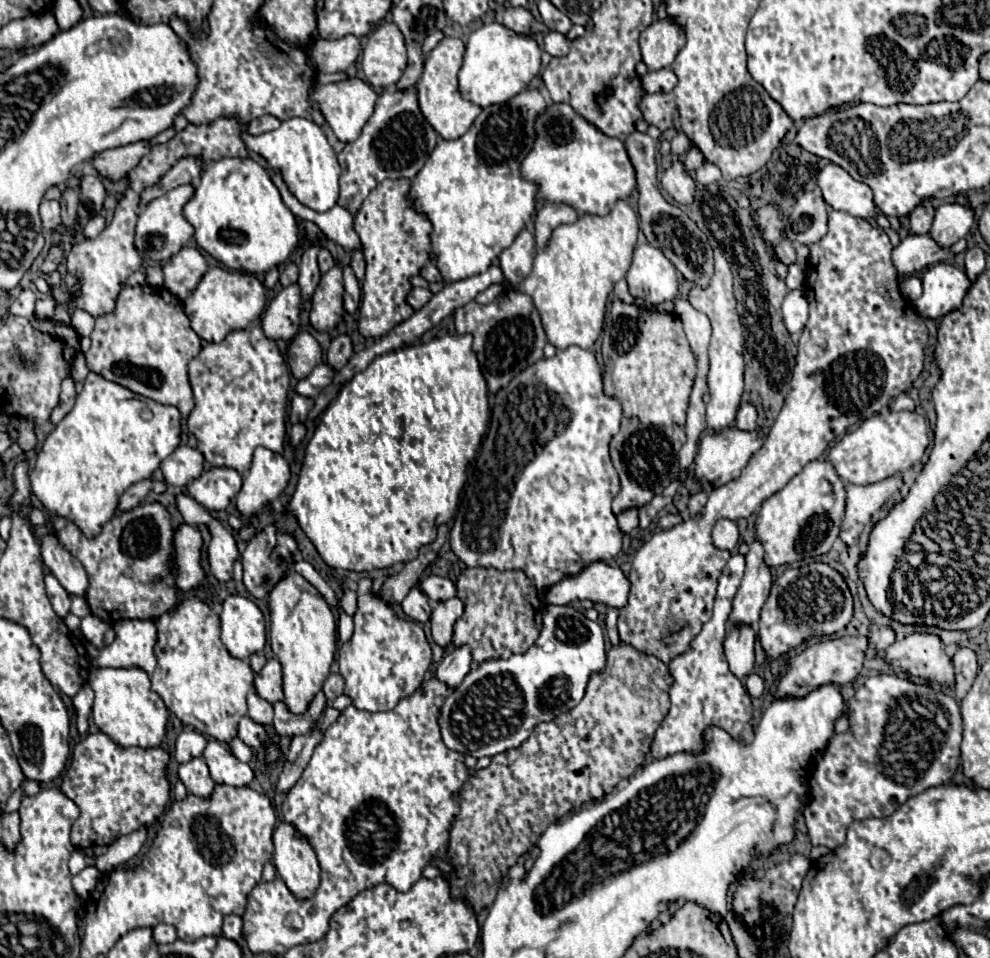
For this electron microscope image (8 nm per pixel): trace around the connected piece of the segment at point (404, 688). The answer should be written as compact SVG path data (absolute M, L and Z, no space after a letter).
M372 580L358 582L358 608L352 616L354 634L340 648L340 674L346 680L344 694L352 698L358 710L382 712L392 710L400 698L410 696L424 680L424 672L432 664L432 650L418 622L400 620L392 606L372 592Z

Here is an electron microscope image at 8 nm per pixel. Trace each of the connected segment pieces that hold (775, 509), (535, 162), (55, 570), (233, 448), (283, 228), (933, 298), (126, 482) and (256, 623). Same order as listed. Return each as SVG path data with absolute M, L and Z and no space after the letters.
M812 460L796 474L780 492L764 500L756 518L756 538L764 546L764 562L782 566L802 560L804 556L820 556L830 552L842 528L846 508L846 490L828 460Z
M552 102L548 106L548 112L536 120L538 128L538 138L536 144L532 146L532 152L524 158L522 162L522 176L534 184L538 184L538 194L550 202L564 202L580 212L586 214L598 214L606 216L618 200L628 200L632 190L636 188L636 170L628 158L628 152L624 144L616 138L604 136L600 130L592 128L586 120L580 120L568 104L556 104Z
M40 508L32 512L32 528L36 536L40 536L42 558L46 568L58 578L58 582L68 594L86 598L88 576L80 560L76 560L70 552L64 552L64 548L60 548L60 542L56 540L56 536L52 536L52 530L46 524L46 512L42 512Z
M256 324L246 330L230 332L218 344L204 344L200 354L188 364L190 384L194 390L194 410L188 416L188 430L198 440L198 450L212 466L234 468L246 472L252 462L252 454L258 446L282 454L286 444L286 410L290 392L290 370L274 340L268 340L262 328Z
M220 158L216 162L208 162L198 188L184 206L182 214L194 228L196 244L232 270L250 274L268 272L270 268L284 264L298 244L298 226L294 214L282 202L280 192L270 180L268 172L252 158Z
M940 262L928 266L922 274L922 296L914 300L914 308L920 316L942 318L952 308L960 308L968 288L970 280L952 264Z
M90 372L84 380L84 388L76 398L74 408L54 426L42 450L38 452L38 460L30 472L30 486L44 510L52 510L52 514L72 520L84 536L94 538L114 516L122 492L138 480L150 478L160 462L170 456L178 444L180 412L174 406L148 400L116 382L104 380L96 372Z
M228 596L222 604L222 642L230 656L246 660L266 644L266 620L260 608L244 596Z

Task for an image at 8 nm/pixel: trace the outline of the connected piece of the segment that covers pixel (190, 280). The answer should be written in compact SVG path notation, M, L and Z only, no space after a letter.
M184 246L176 256L162 262L164 272L164 286L180 300L186 300L194 288L198 286L200 278L206 274L208 264L198 248Z

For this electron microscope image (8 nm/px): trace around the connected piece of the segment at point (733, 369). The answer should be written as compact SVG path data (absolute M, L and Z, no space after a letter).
M714 250L714 278L708 288L692 288L690 290L690 304L704 312L712 324L712 340L708 346L710 358L710 372L708 372L708 392L710 402L706 404L706 422L708 428L714 432L722 432L736 422L736 412L740 406L742 390L744 390L744 325L736 312L736 298L732 294L732 270L720 250Z

